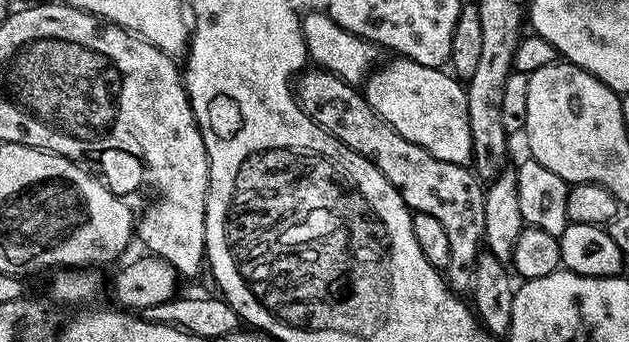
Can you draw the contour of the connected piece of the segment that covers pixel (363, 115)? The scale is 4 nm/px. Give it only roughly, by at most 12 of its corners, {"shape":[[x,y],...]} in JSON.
{"shape":[[304,71],[304,114],[373,162],[412,213],[449,237],[466,293],[484,247],[470,167],[401,138],[356,85]]}

